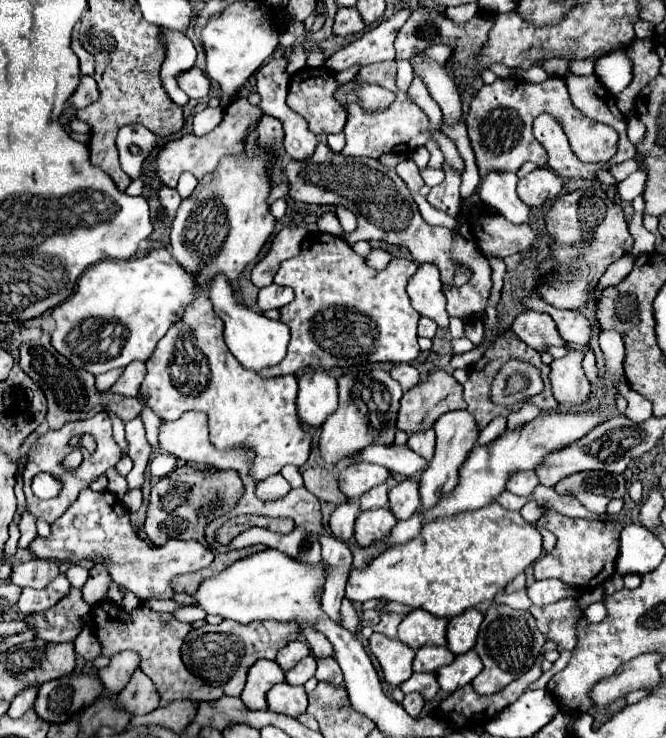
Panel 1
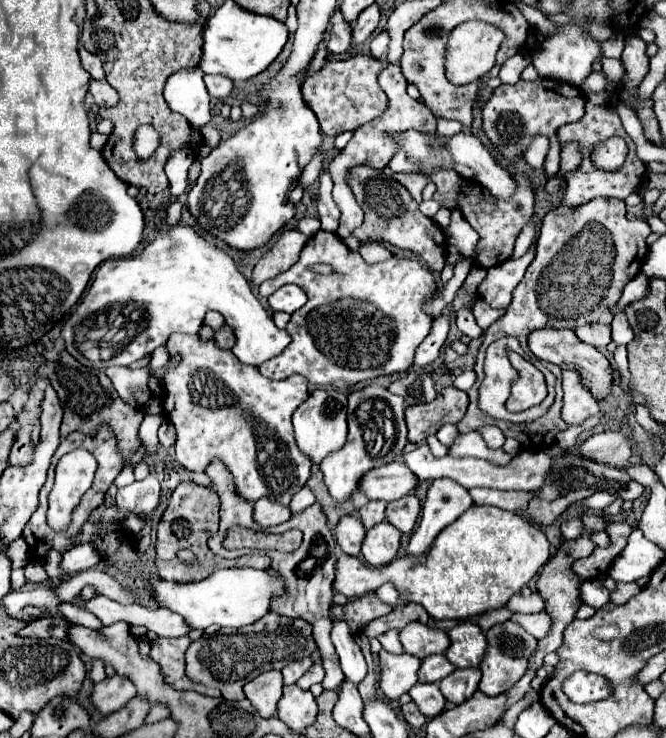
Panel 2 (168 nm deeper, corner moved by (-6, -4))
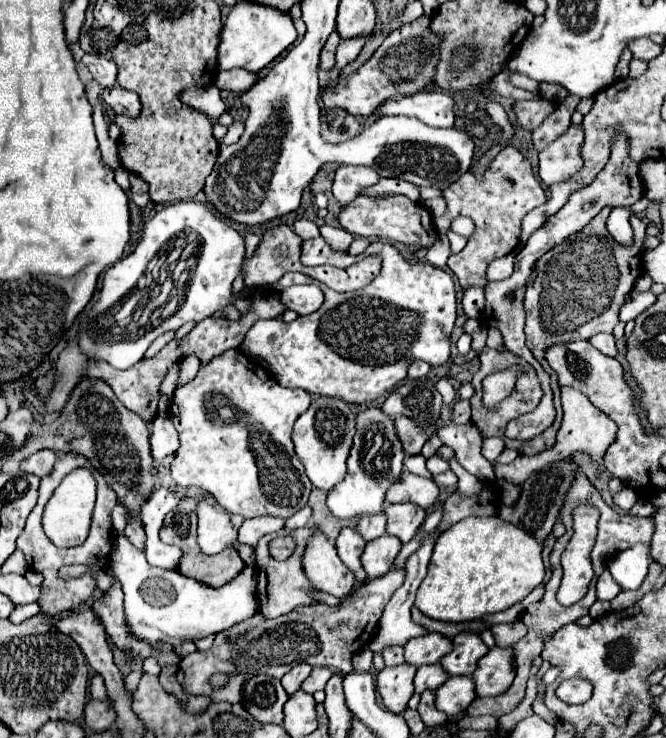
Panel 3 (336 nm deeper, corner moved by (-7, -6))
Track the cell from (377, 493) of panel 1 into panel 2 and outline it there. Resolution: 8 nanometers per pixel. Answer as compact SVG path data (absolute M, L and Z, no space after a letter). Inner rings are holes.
M369 501L367 505L361 507L361 511L359 511L361 523L367 531L385 519L385 505L387 503L383 503L383 501Z

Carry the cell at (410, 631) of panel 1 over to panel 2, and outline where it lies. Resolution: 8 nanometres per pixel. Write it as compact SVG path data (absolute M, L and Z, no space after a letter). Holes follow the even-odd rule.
M409 623L399 631L401 643L405 653L415 655L419 659L425 659L429 655L445 653L449 647L449 635L447 631L433 629L423 623Z

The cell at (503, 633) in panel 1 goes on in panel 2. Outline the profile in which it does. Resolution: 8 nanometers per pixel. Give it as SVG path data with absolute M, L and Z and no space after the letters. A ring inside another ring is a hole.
M513 621L499 623L499 625L491 627L485 635L487 635L489 649L487 649L487 657L483 659L483 663L479 667L483 673L479 689L485 695L499 695L499 693L505 693L507 689L511 689L517 683L517 679L525 673L527 661L537 647L537 639L531 637L521 625L515 625Z

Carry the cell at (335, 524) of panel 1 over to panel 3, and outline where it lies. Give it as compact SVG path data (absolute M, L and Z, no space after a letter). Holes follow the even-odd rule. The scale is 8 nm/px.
M344 527L340 531L338 539L336 539L336 549L338 549L340 559L344 561L344 565L350 571L354 571L354 575L356 575L358 581L366 579L366 571L360 565L360 555L362 555L364 547L366 547L366 541L364 541L364 537L356 529Z

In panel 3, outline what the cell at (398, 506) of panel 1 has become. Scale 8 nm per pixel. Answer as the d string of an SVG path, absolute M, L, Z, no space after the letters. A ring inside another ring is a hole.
M396 503L386 509L386 517L386 533L398 537L402 543L408 543L424 523L426 513L422 507L416 507L414 503Z

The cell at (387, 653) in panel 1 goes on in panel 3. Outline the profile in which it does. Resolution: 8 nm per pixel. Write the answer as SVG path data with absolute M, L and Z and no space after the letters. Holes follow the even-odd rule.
M402 663L396 667L384 667L378 673L376 679L376 691L382 697L382 703L388 711L392 713L402 713L410 701L410 697L414 695L414 679L416 667Z

